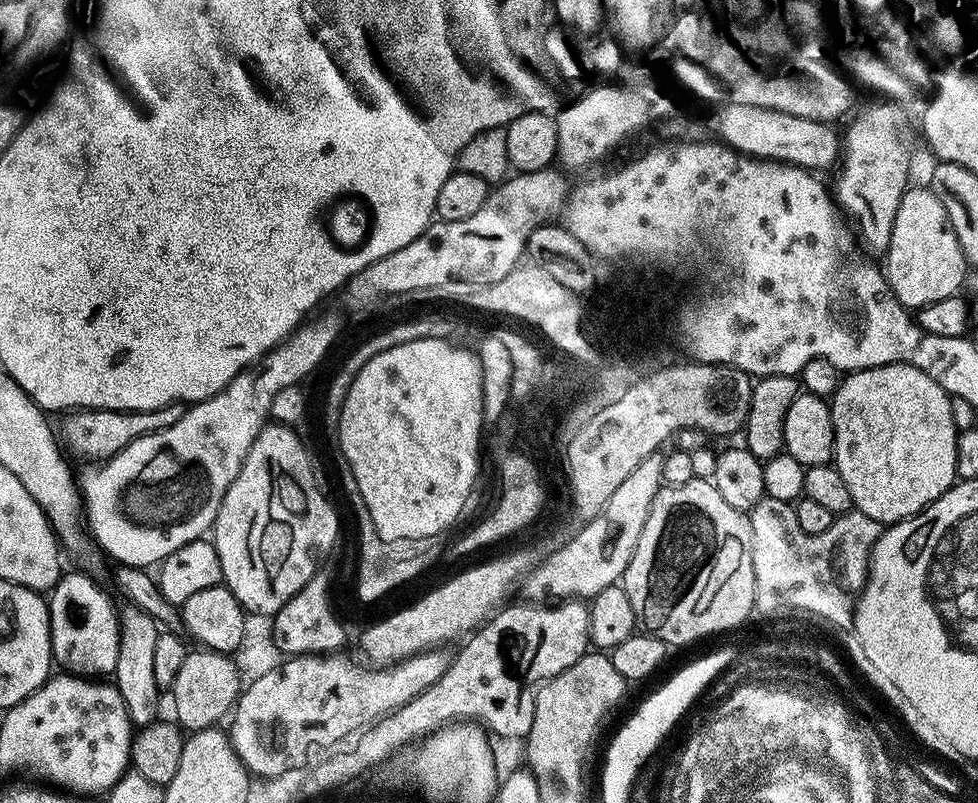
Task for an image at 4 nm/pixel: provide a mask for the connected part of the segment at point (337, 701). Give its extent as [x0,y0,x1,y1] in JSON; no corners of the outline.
[230,648,452,778]

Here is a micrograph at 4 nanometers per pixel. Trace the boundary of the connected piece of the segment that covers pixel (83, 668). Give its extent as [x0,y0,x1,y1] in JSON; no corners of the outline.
[48,573,119,675]

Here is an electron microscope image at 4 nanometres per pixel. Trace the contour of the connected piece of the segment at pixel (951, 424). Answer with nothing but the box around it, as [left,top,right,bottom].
[830,364,958,526]

